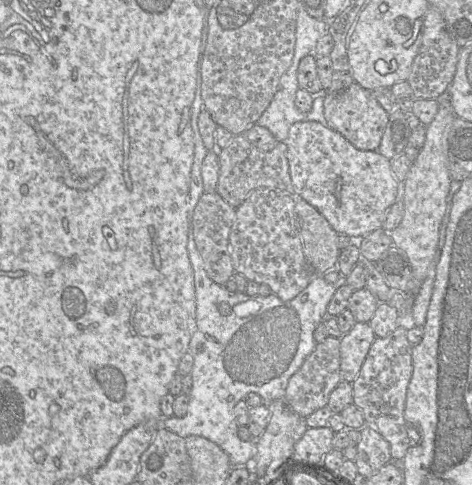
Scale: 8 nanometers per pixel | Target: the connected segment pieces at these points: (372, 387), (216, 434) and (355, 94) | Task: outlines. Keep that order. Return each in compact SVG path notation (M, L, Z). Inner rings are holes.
M398 326L388 336L382 338L376 337L368 351L360 372L352 382L353 403L363 413L366 425L375 428L387 440L390 445L393 461L402 461L407 450L417 444L417 442L413 441L407 434L409 428L415 427L409 425L404 418L406 394L413 372L413 346L411 346L408 341L407 331L404 326Z
M197 79L191 111L195 145L188 202L187 242L196 295L196 330L189 343L189 352L194 358L191 371L193 385L186 415L180 418L161 418L160 427L183 438L197 435L216 443L228 454L233 468L249 465L256 455L256 440L243 441L238 436L235 405L249 393L258 394L264 402L284 399L289 379L315 349L317 343L314 331L327 317L330 300L346 284L346 277L341 276L335 283L328 283L323 276L315 275L295 298L283 301L274 293L264 297L228 292L223 285L215 283L208 276L193 234L194 210L204 193L202 164L208 152L198 129L198 117L203 109L201 87Z
M354 82L337 93L324 92L324 117L327 125L340 133L355 148L374 151L378 150L381 143L389 113L378 103L371 90Z

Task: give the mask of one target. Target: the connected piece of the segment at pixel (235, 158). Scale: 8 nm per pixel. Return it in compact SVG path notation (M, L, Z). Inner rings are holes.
M236 135L226 147L218 150L218 157L219 179L216 191L233 208L239 207L246 197L258 188L279 190L296 196L289 173L285 142L278 142L271 151L262 151L245 135Z

